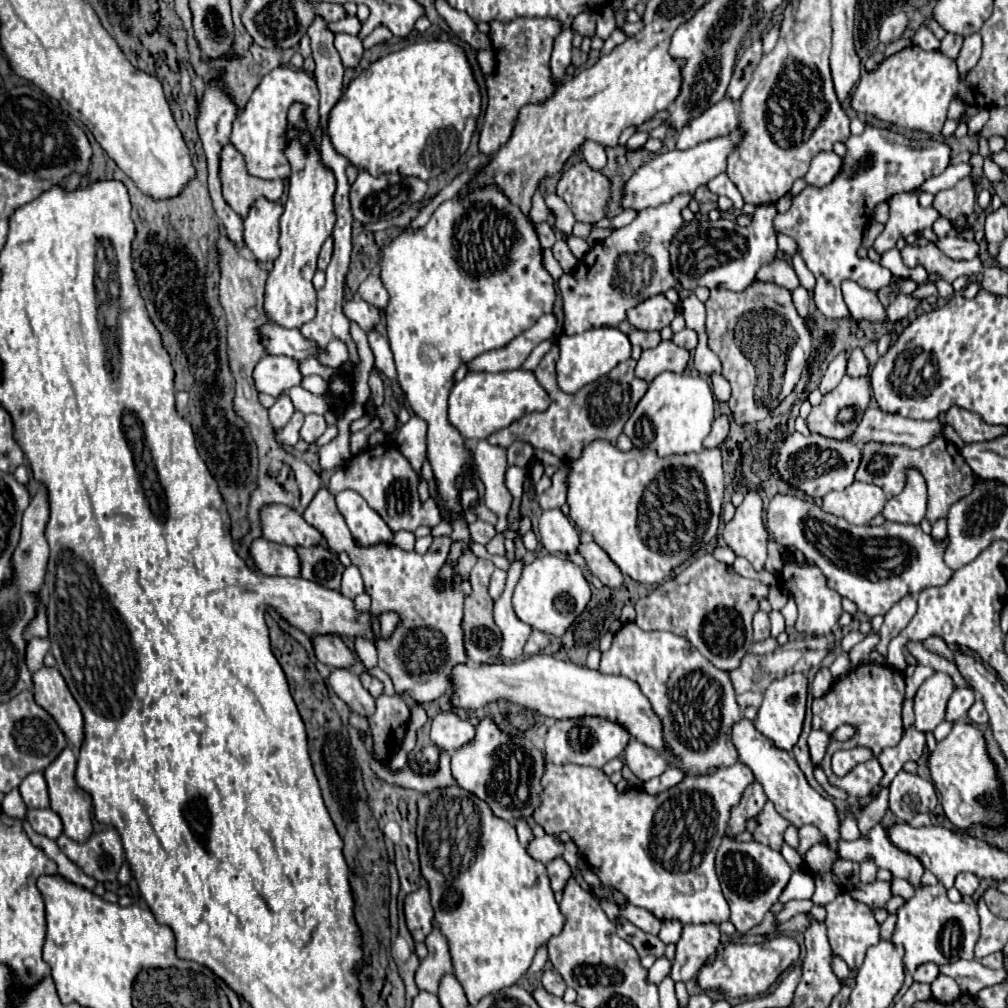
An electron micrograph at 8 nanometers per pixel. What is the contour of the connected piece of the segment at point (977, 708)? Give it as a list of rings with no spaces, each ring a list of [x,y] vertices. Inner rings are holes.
[[[976,698],[974,706],[968,710],[968,718],[970,718],[974,724],[988,724],[988,714],[986,714],[984,702],[982,702],[980,698]]]

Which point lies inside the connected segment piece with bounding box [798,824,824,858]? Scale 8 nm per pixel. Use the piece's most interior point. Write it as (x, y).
(809, 835)

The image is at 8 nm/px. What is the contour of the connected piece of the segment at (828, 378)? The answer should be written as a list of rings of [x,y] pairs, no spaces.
[[[838,354],[838,356],[832,360],[832,364],[828,366],[828,370],[826,370],[826,374],[824,374],[822,382],[820,382],[822,394],[830,392],[830,390],[842,380],[844,374],[846,374],[846,356],[844,356],[844,354]]]

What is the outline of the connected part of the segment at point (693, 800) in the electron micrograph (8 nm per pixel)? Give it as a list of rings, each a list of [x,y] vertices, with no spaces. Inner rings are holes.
[[[738,762],[730,768],[718,768],[708,776],[684,776],[680,784],[656,796],[648,796],[648,792],[642,788],[618,792],[608,774],[600,768],[578,764],[546,764],[546,774],[542,778],[542,802],[534,812],[534,820],[548,834],[558,836],[564,830],[570,834],[582,858],[602,882],[602,886],[590,886],[598,900],[612,900],[610,890],[618,890],[626,898],[626,904],[646,908],[658,920],[680,920],[682,924],[720,924],[728,920],[730,910],[714,872],[714,856],[722,836],[726,834],[730,810],[740,802],[744,788],[748,788],[752,782],[752,770]]]

